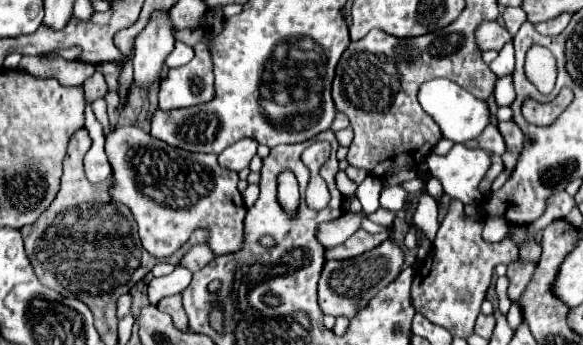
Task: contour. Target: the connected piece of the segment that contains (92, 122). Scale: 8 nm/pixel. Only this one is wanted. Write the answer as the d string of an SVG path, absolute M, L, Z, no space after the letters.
M88 103L85 107L85 129L89 131L89 135L93 139L93 145L91 145L89 153L85 155L85 173L91 183L101 183L111 175L111 165L109 165L105 149L103 149L105 137L103 137L101 125L97 123L91 104Z

